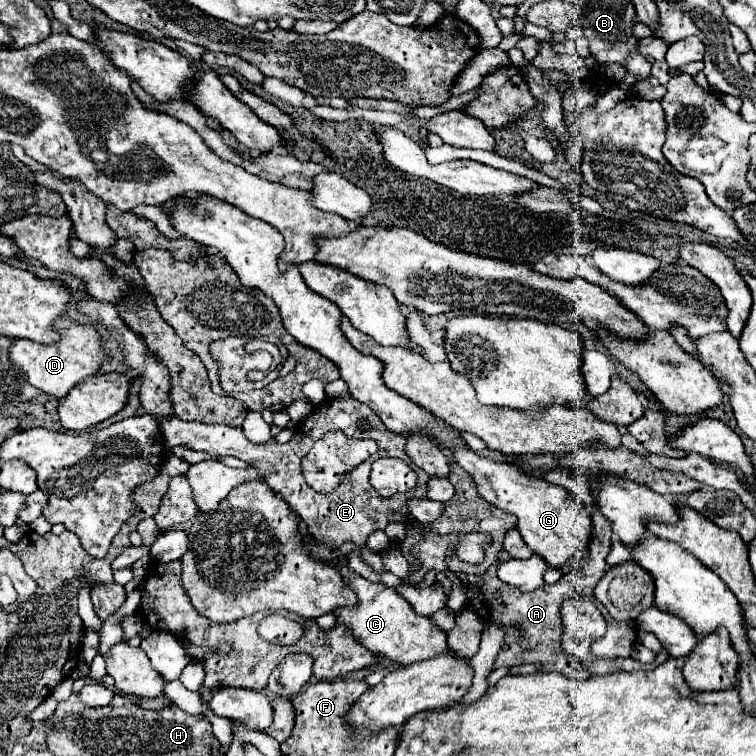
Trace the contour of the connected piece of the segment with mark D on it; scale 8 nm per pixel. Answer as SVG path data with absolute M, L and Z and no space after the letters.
M58 318L54 324L56 332L60 334L60 342L56 344L36 344L32 340L12 340L8 350L8 360L18 366L28 382L46 394L52 394L56 398L64 398L72 386L76 386L82 378L98 374L98 368L104 360L100 340L102 336L94 326L84 326L78 322L72 322L68 318Z

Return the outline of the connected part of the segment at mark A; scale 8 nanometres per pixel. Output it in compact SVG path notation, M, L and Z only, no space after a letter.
M596 510L596 514L590 516L594 520L594 538L592 546L588 548L588 558L584 558L584 562L576 562L576 570L566 570L564 576L552 586L544 584L534 592L520 592L496 578L496 566L490 566L482 576L464 574L464 578L460 578L468 596L468 608L486 618L488 622L502 624L506 630L504 644L508 646L504 646L504 650L498 652L494 668L534 662L540 664L542 672L560 672L576 680L584 680L590 676L588 670L584 670L584 666L572 654L568 654L566 648L562 648L564 624L560 618L562 604L572 596L592 596L592 590L608 570L606 556L612 546L612 522L604 514L600 514L600 510Z

